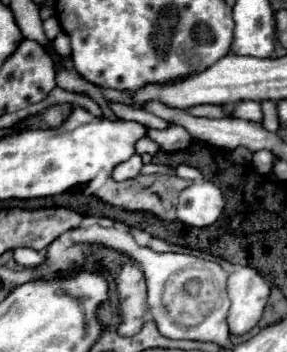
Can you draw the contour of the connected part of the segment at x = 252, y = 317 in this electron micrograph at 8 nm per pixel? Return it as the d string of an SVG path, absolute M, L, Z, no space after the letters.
M242 267L228 277L228 297L232 305L226 321L232 335L244 335L252 331L262 317L268 295L268 281L252 267Z

